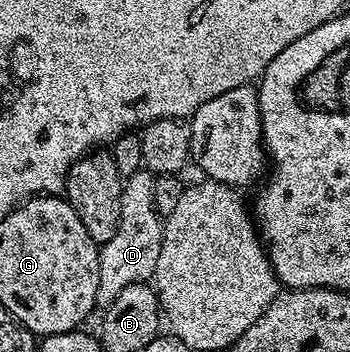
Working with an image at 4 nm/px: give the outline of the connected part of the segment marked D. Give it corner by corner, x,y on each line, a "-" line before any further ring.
142,168
130,177
133,179
133,190
129,190
129,198
120,198
125,202
120,202
119,226
115,236
100,247
99,283
96,292
98,307
111,305
115,297
131,284
148,281
158,264
164,223
154,207
154,194
149,194
149,190
145,190
145,202
137,202
137,194
141,194
141,186
145,186
145,175
148,172

